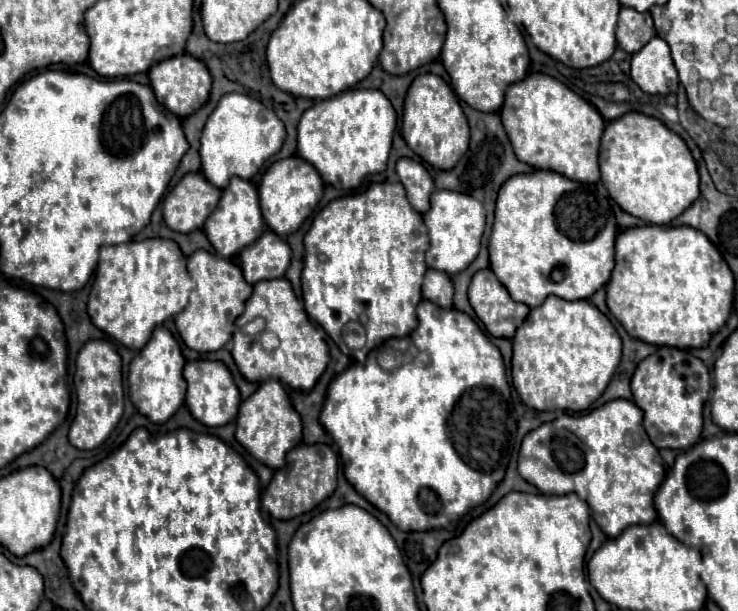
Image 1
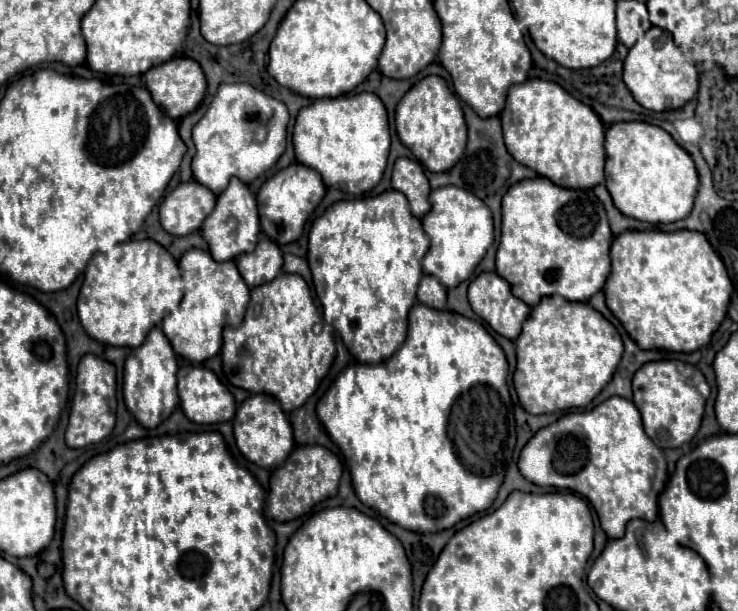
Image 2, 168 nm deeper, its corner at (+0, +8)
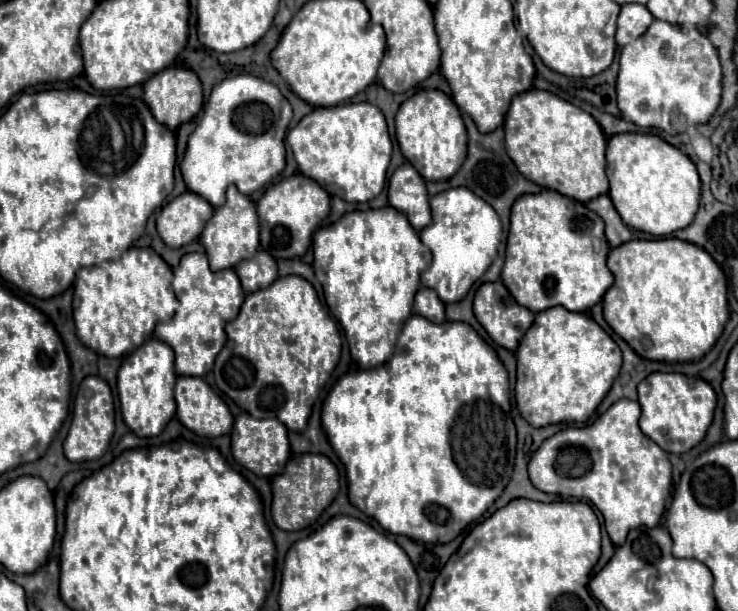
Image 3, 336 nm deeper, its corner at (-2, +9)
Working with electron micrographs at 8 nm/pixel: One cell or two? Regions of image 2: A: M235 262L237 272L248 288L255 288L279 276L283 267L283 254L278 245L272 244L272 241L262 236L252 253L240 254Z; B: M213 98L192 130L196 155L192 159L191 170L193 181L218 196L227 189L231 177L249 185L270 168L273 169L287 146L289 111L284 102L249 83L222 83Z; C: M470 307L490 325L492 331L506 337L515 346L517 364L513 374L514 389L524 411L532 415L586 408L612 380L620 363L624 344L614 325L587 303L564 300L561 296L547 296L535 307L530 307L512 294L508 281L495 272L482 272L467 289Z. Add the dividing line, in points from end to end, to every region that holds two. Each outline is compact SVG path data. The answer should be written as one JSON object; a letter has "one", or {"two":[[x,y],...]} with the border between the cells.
{"A":"one","B":"one","C":{"two":[[531,307],[518,336],[512,341]]}}

